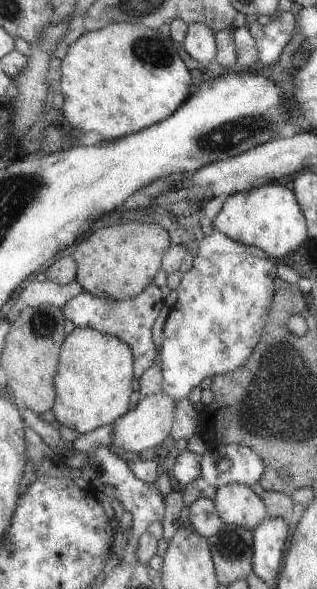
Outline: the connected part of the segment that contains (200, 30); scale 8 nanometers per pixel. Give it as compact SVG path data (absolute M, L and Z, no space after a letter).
M193 24L188 27L182 49L197 63L209 63L215 60L216 39L203 25Z

